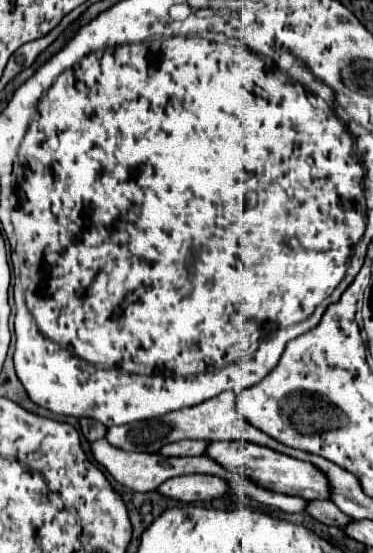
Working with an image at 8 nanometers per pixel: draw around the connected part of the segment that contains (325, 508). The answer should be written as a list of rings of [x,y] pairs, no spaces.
[[[311,500],[307,502],[305,512],[309,516],[313,516],[315,520],[323,522],[323,524],[333,524],[343,528],[347,522],[351,522],[351,518],[347,518],[343,512],[339,512],[339,508],[335,504],[329,504],[327,500]]]

